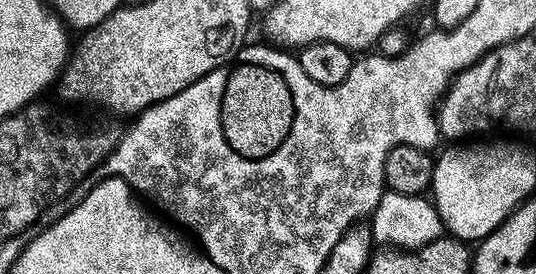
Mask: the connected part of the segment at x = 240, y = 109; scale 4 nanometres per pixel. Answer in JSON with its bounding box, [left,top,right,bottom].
[220,58,298,157]

